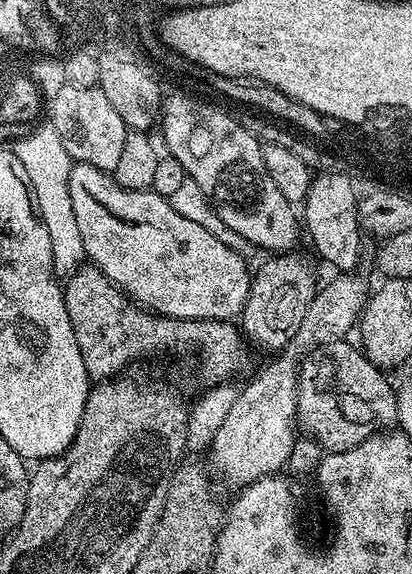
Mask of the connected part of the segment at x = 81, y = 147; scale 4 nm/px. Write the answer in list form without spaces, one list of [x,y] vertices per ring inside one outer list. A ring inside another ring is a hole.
[[[65,84],[52,101],[50,123],[62,139],[62,147],[72,156],[73,162],[105,171],[115,171],[122,155],[122,143],[126,143],[128,128],[122,123],[122,115],[110,107],[110,99],[98,87],[87,89]]]

